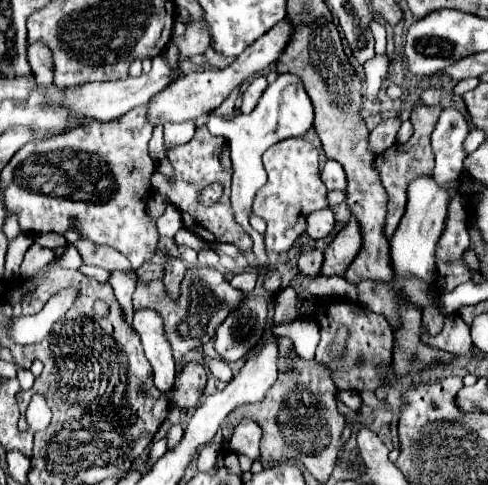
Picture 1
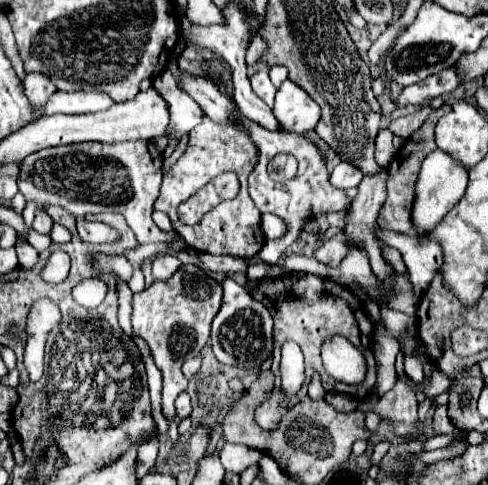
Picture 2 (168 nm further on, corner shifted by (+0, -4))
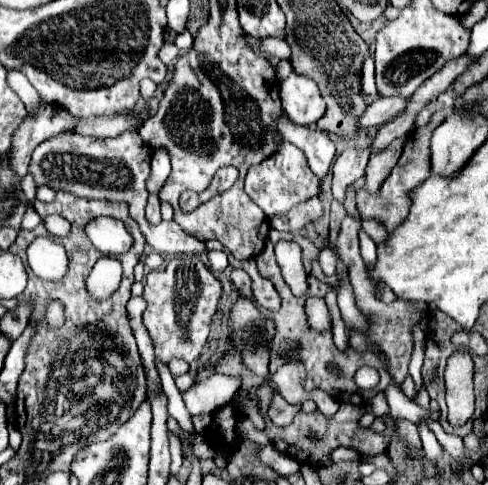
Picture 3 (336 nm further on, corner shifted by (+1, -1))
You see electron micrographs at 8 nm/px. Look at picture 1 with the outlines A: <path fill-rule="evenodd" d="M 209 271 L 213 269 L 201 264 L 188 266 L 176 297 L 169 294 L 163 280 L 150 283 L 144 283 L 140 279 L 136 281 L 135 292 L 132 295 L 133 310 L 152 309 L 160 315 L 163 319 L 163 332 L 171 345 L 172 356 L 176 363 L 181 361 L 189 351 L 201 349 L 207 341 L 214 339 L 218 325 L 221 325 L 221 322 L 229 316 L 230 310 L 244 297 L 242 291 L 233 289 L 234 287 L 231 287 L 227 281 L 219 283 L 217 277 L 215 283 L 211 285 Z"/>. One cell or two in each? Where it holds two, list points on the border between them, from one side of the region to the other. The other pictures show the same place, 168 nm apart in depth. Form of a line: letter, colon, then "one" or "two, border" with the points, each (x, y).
A: one

